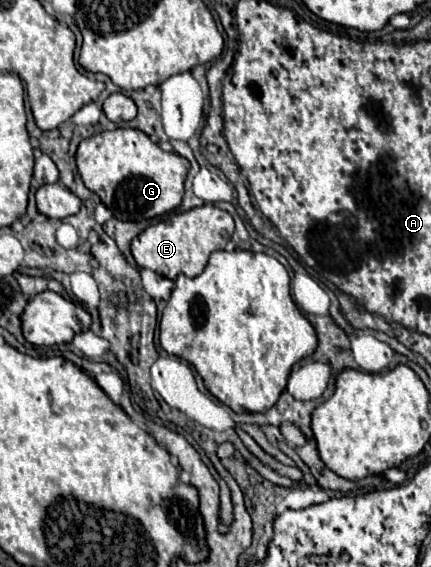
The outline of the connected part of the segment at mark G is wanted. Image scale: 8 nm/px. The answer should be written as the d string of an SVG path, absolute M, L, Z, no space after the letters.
M116 128L80 142L76 152L78 174L88 190L98 194L102 204L118 220L140 222L176 210L184 196L188 160L176 152L164 152L144 132Z

